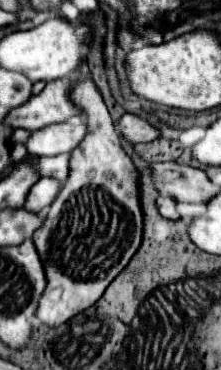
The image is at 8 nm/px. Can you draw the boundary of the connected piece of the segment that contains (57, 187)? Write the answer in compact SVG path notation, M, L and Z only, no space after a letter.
M41 177L33 185L33 189L29 191L27 201L25 201L23 207L27 211L41 213L43 209L47 209L55 201L55 197L59 195L59 191L61 191L61 183L57 179L53 179L53 177Z

